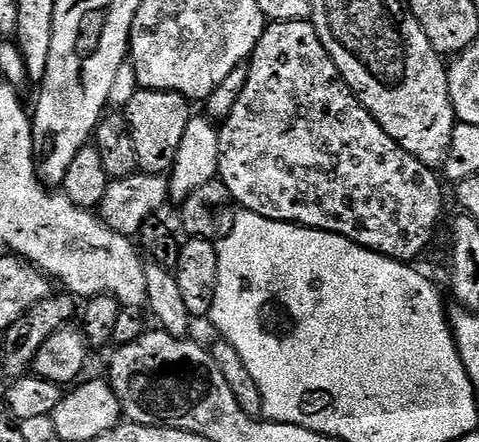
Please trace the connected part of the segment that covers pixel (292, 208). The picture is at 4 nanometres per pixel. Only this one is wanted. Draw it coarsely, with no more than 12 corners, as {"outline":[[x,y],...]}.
{"outline":[[271,22],[221,124],[243,211],[413,264],[443,180],[313,22]]}

